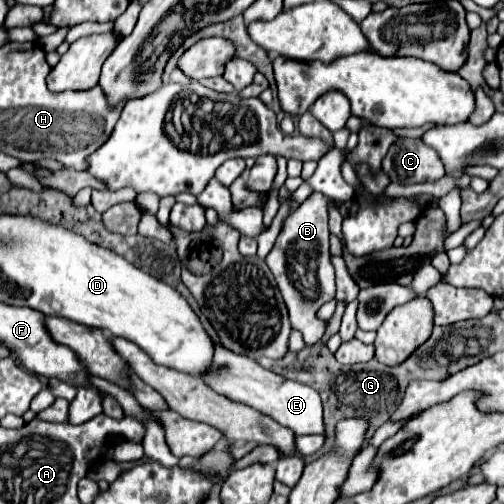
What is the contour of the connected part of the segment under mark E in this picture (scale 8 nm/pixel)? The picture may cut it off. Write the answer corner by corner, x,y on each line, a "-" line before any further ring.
216,343
214,357
212,357
212,369
202,375
204,383
218,391
220,395
228,395
230,399
236,399
240,403
248,403
250,407
256,407
258,411
264,411
264,415
272,417
276,423
292,429
296,435
312,435
312,433
324,433
322,423
322,401
320,395
308,385
288,381
268,369
264,369
258,361
236,355
222,345

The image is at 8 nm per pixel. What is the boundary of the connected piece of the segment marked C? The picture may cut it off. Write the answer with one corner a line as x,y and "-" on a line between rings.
404,139
394,143
388,149
382,167
390,179
398,183
436,181
446,173
438,153
422,143
422,139

